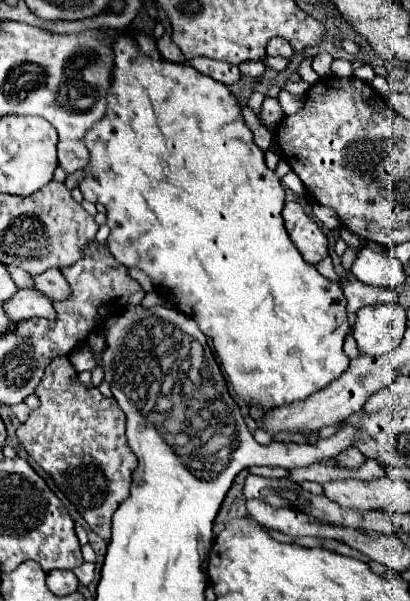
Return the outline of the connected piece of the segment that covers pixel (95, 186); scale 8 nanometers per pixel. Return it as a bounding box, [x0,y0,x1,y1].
[80,30,350,410]

